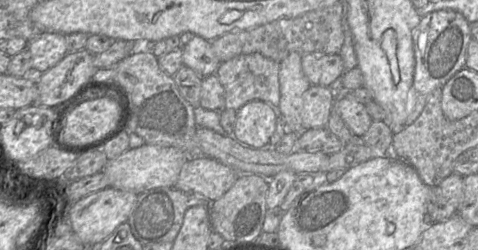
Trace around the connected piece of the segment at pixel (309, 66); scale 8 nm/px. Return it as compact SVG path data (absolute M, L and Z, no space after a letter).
M308 53L302 55L302 70L311 85L330 87L344 74L343 60L339 53Z

